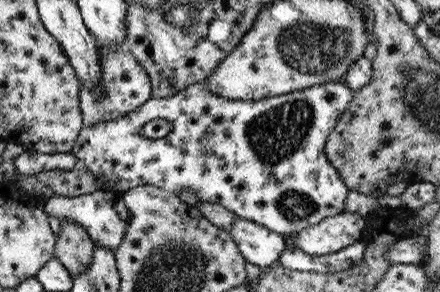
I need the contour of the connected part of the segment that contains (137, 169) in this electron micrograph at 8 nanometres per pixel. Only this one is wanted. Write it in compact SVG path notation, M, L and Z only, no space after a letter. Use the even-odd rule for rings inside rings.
M344 81L327 82L326 84L314 85L311 88L305 88L301 91L293 91L286 95L274 96L271 98L263 99L261 101L233 101L231 99L221 99L215 97L206 83L197 82L188 85L183 91L173 95L173 97L163 97L163 99L149 99L139 110L131 112L123 116L117 121L108 121L96 123L89 127L84 127L75 140L72 153L81 162L81 166L87 166L95 176L101 176L109 180L114 185L114 189L119 191L126 191L129 188L137 187L141 184L153 184L161 186L167 191L178 193L179 190L193 190L194 194L200 201L211 201L211 203L219 203L232 211L235 215L260 223L262 226L267 227L277 234L289 237L295 235L298 231L309 227L310 225L317 225L329 217L339 215L346 211L346 197L348 196L349 189L343 183L340 173L328 162L324 149L327 143L329 134L337 125L340 115L345 112L353 100L353 90ZM163 119L170 122L170 133L161 139L147 139L142 133L141 128L144 123L149 120Z

